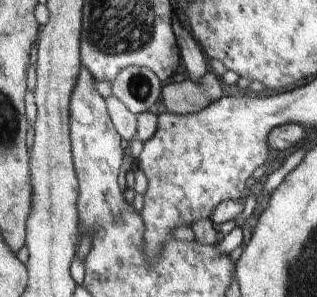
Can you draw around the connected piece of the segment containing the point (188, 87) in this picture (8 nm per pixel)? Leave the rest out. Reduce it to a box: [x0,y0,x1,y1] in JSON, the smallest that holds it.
[160,72,222,116]

